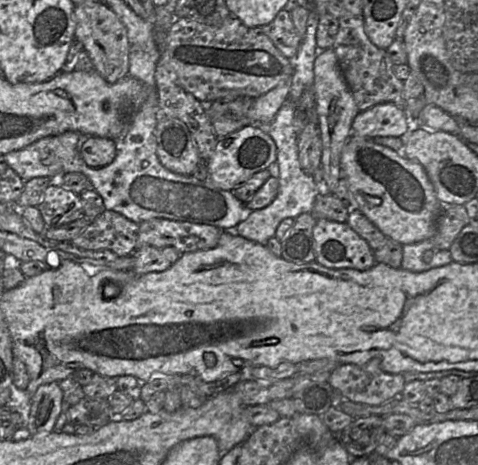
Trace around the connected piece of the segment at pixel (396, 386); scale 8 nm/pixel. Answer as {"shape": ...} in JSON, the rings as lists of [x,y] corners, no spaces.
{"shape":[[[377,358],[362,366],[340,364],[331,372],[328,383],[346,399],[367,405],[381,405],[401,397],[405,386],[403,374],[384,372]]]}

